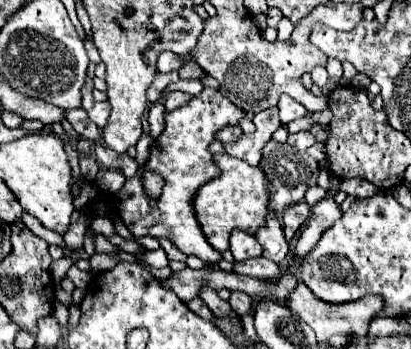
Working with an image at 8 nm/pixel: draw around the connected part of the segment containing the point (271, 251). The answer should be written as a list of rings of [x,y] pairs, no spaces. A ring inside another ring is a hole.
[[[270,209],[270,219],[266,219],[266,225],[262,229],[258,229],[256,239],[262,245],[262,249],[264,249],[262,255],[266,259],[270,259],[274,263],[282,263],[286,259],[286,255],[288,255],[288,243],[284,239],[282,225],[278,223],[276,213],[272,209]]]

